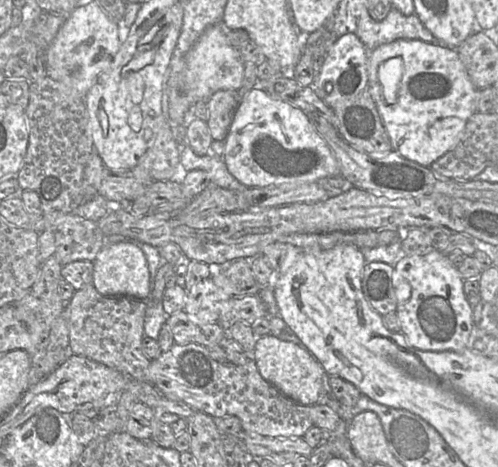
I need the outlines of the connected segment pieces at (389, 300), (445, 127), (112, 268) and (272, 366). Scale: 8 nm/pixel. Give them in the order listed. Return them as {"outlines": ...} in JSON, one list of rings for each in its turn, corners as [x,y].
{"outlines":[[[[383,262],[366,263],[362,291],[371,308],[381,316],[396,312],[398,301],[393,288],[393,267]]],[[[397,39],[381,44],[369,51],[368,90],[382,119],[385,130],[387,131],[392,149],[398,152],[404,158],[417,162],[418,164],[426,167],[431,166],[434,161],[454,148],[454,146],[461,139],[468,120],[474,113],[476,113],[478,89],[470,80],[465,67],[459,58],[457,49],[448,47],[440,42],[424,42],[419,39]]],[[[128,241],[105,245],[93,261],[92,285],[99,294],[108,297],[129,297],[148,301],[151,294],[151,283],[148,264],[143,251]]],[[[265,335],[257,337],[252,359],[260,375],[287,398],[304,406],[318,403],[325,371],[304,346]]]]}

